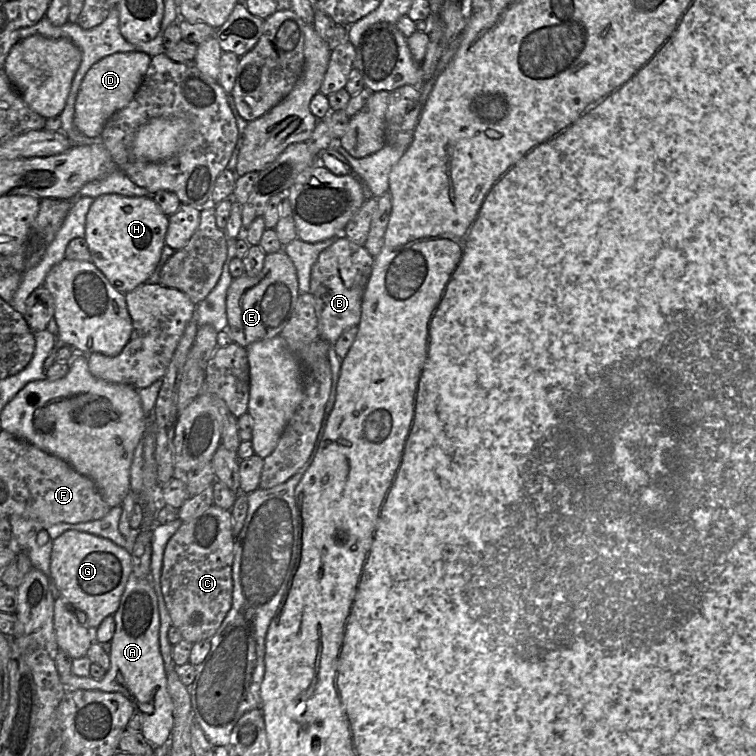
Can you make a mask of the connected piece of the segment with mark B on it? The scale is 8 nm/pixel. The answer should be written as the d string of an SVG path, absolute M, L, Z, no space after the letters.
M340 236L319 254L313 264L309 293L315 299L320 335L328 343L335 344L344 330L358 326L363 294L372 272L373 262L373 257L363 246Z

